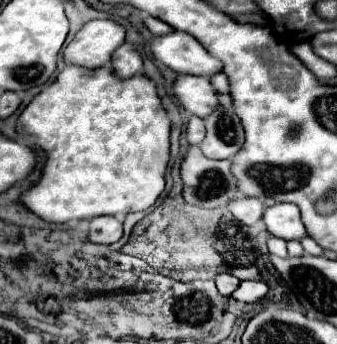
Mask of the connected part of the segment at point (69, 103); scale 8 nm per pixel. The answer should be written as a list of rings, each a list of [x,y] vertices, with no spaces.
[[[66,66],[58,74],[58,78],[50,86],[46,86],[38,96],[34,96],[34,100],[22,110],[22,114],[16,122],[16,128],[18,128],[18,134],[22,134],[22,136],[24,134],[36,136],[36,146],[40,146],[46,152],[46,162],[44,162],[44,168],[42,168],[40,180],[20,196],[22,204],[46,222],[62,224],[66,220],[82,220],[82,218],[90,220],[94,216],[116,216],[116,214],[140,212],[140,210],[150,208],[164,190],[164,184],[166,184],[164,174],[166,174],[166,166],[168,166],[168,158],[170,158],[170,118],[168,118],[166,110],[162,108],[162,102],[160,102],[158,92],[156,92],[156,84],[146,76],[134,76],[134,78],[128,78],[128,80],[120,80],[120,78],[114,76],[110,66],[96,68],[96,70],[86,70],[86,68],[80,68],[80,66]]]

